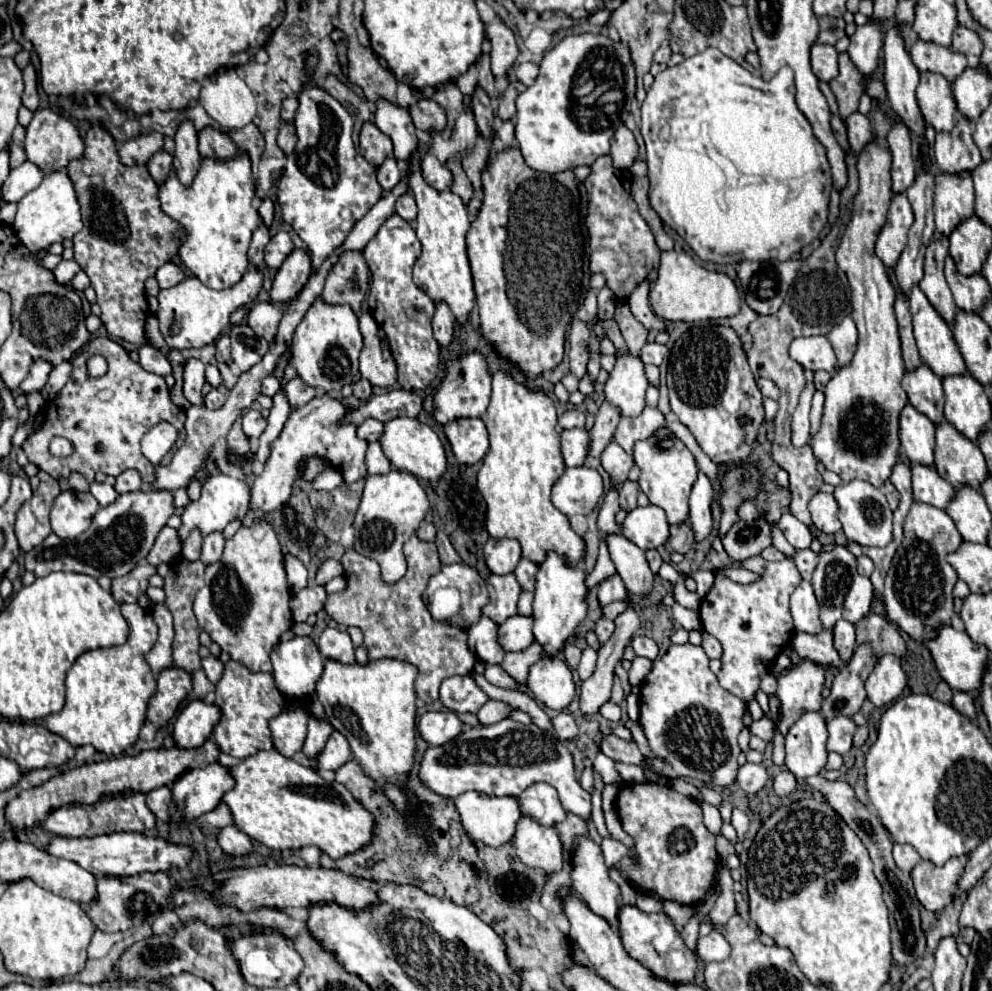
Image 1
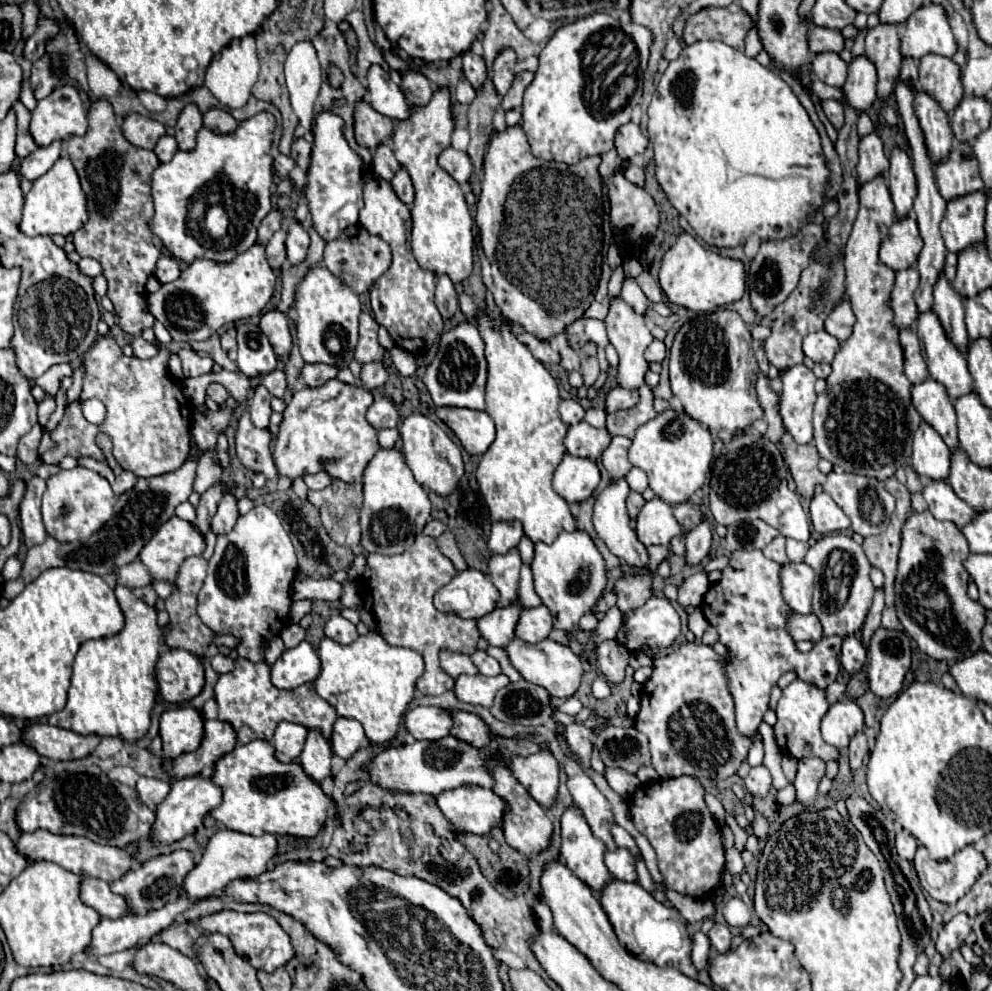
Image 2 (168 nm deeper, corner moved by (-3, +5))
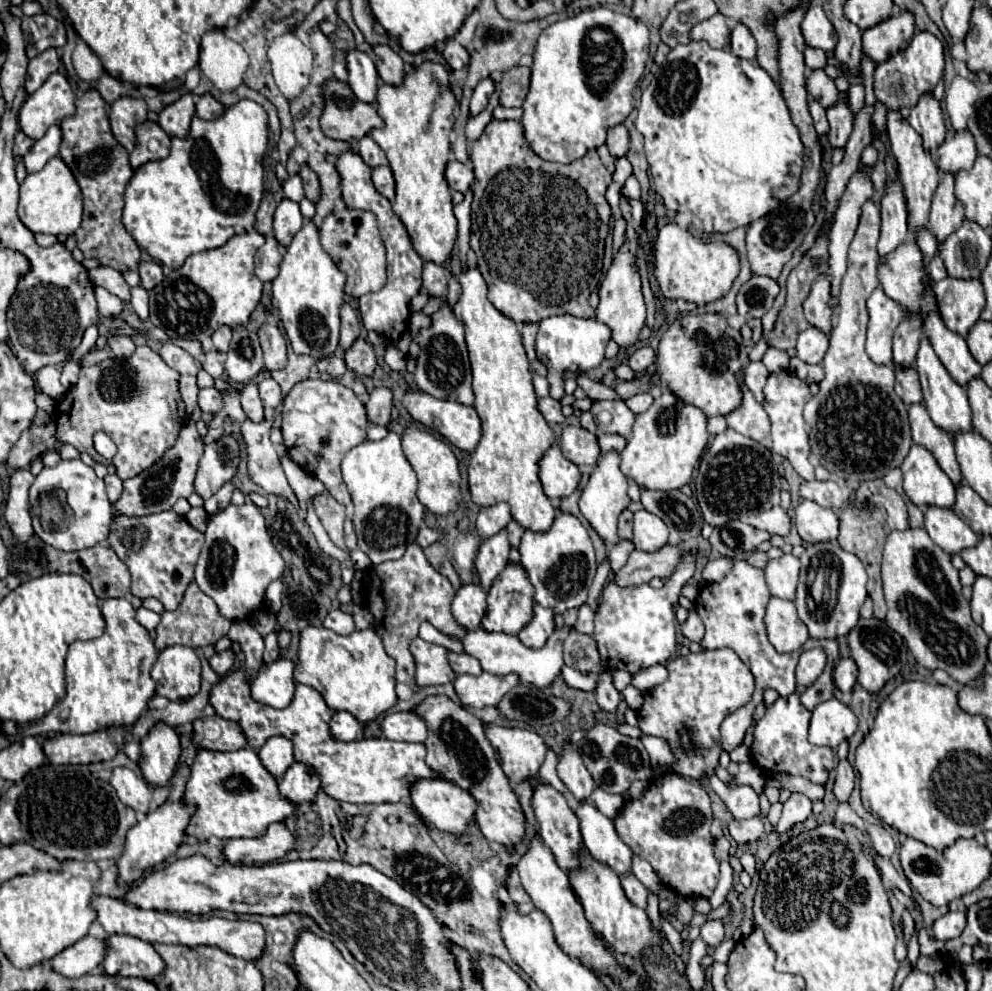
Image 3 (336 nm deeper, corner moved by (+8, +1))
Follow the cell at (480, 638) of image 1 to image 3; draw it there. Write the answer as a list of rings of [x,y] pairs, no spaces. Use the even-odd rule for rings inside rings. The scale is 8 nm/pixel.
[[[509,564],[489,590],[481,628],[487,632],[517,634],[531,620],[531,612],[533,594],[527,574],[521,564]]]

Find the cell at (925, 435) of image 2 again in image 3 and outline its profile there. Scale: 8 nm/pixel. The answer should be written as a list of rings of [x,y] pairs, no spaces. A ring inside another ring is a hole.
[[[913,444],[903,464],[903,488],[905,494],[917,506],[943,506],[951,508],[955,502],[955,486],[951,478],[941,470],[935,456],[919,444]]]

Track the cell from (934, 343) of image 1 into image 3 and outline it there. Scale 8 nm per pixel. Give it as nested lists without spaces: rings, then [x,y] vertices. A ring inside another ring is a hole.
[[[921,338],[921,342],[919,342],[915,368],[919,372],[919,380],[921,380],[921,388],[923,388],[923,402],[929,410],[931,420],[949,434],[953,434],[957,430],[971,430],[973,426],[971,426],[971,408],[969,408],[969,402],[967,402],[967,390],[951,378],[951,374],[941,364],[941,360],[933,352],[927,338]]]

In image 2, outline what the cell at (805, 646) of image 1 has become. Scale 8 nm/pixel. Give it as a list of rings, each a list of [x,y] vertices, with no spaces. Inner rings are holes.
[[[790,612],[790,618],[786,620],[786,630],[794,638],[794,642],[818,642],[822,638],[822,624],[818,622],[818,618],[814,618],[814,614]]]

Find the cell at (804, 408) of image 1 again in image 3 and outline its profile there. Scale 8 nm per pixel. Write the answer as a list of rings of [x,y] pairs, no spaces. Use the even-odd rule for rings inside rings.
[[[787,370],[779,374],[771,374],[763,388],[765,412],[771,420],[771,442],[773,442],[771,452],[787,458],[799,476],[803,476],[805,480],[813,480],[813,464],[809,462],[809,442],[807,442],[805,420],[803,420],[803,406],[807,400],[811,400],[811,392],[803,380],[791,374],[793,372],[787,372]]]

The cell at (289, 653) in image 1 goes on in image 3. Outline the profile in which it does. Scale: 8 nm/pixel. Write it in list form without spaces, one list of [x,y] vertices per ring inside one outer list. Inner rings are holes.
[[[279,658],[263,664],[251,682],[251,696],[267,706],[285,708],[295,692],[295,662]]]

